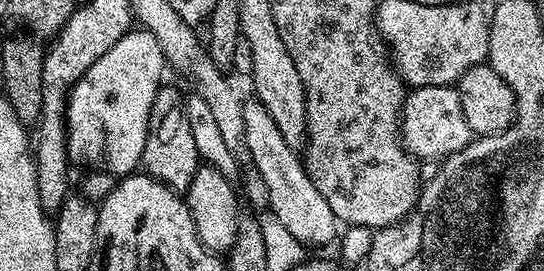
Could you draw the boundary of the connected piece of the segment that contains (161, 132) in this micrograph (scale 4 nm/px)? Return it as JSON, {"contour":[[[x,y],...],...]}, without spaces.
{"contour":[[[168,83],[160,84],[151,108],[151,125],[147,129],[145,151],[141,162],[148,177],[156,177],[163,185],[170,185],[176,193],[186,194],[193,175],[199,170],[201,158],[197,143],[193,143],[193,131],[189,131],[189,115],[184,94],[179,94]]]}

